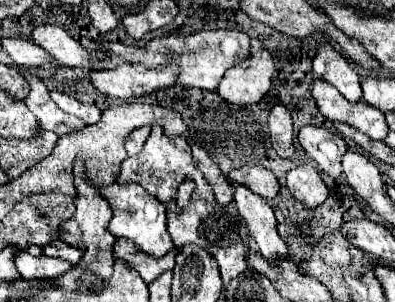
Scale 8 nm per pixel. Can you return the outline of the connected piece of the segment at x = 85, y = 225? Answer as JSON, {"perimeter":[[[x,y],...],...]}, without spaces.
{"perimeter":[[[81,160],[75,162],[75,170],[73,170],[75,182],[77,182],[75,186],[77,186],[77,192],[79,192],[77,200],[75,200],[77,210],[75,210],[75,214],[67,222],[61,224],[61,230],[59,230],[61,236],[59,238],[65,240],[67,244],[75,246],[75,248],[85,248],[83,258],[81,258],[81,262],[77,266],[93,270],[101,278],[109,278],[113,274],[113,244],[115,244],[115,236],[107,230],[107,224],[111,220],[111,208],[105,202],[105,198],[97,192],[97,186],[93,186],[85,178],[85,174],[83,174],[85,166],[81,166],[81,164],[83,164]]]}

